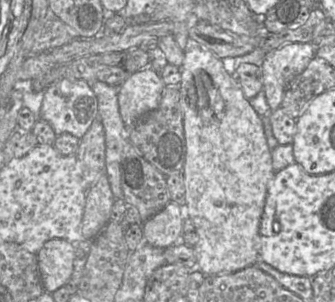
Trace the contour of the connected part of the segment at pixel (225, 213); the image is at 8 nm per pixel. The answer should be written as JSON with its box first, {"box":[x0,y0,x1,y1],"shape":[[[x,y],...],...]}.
{"box":[180,38,274,276],"shape":[[[189,38],[180,67],[180,106],[186,142],[183,167],[186,205],[183,207],[196,227],[198,241],[194,246],[196,268],[205,276],[232,273],[255,265],[259,258],[259,227],[268,184],[274,175],[261,117],[245,98],[239,85],[223,66],[222,59]]]}

